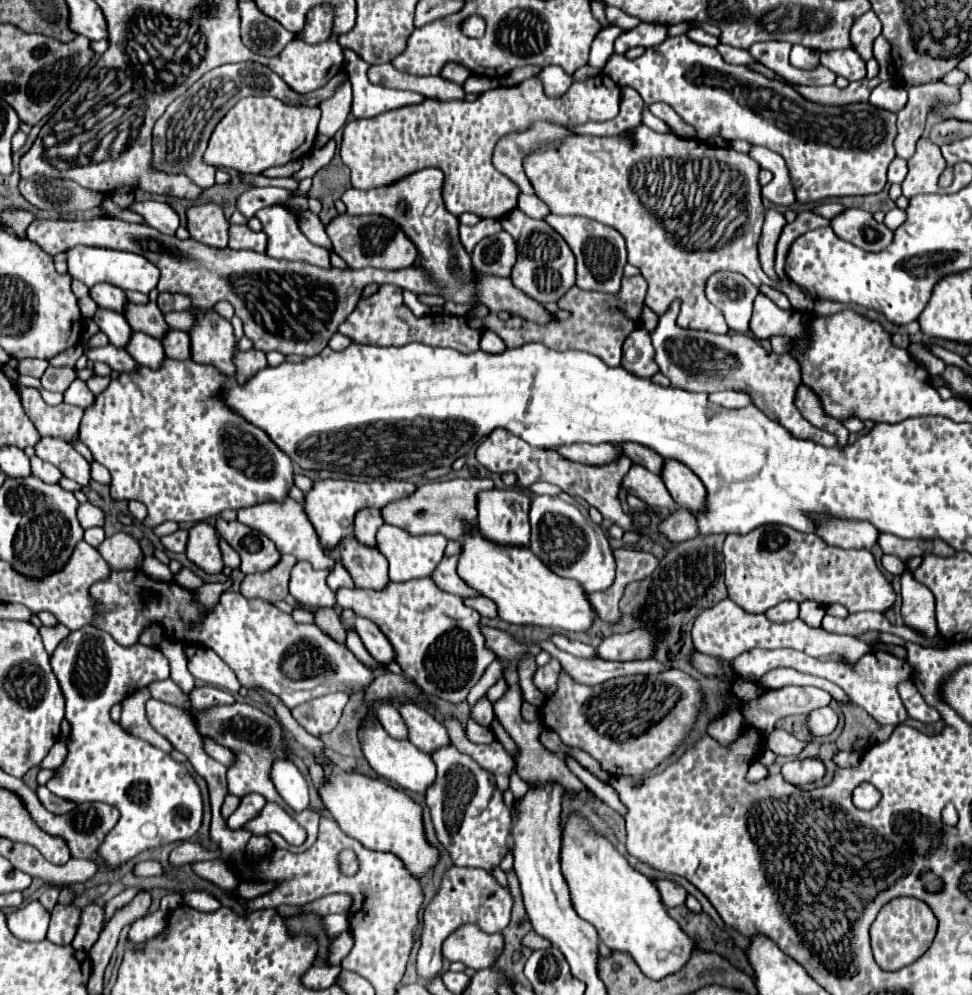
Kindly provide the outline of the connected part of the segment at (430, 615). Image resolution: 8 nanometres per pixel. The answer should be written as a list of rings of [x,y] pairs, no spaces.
[[[430,577],[390,583],[382,591],[342,587],[336,591],[336,603],[342,609],[352,609],[356,617],[374,621],[394,645],[396,663],[432,697],[452,703],[464,701],[470,687],[496,657],[486,647],[476,609],[464,605],[462,597],[442,591]]]

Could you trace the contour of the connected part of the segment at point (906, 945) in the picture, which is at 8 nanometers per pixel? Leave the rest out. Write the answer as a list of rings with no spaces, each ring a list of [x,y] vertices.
[[[896,897],[888,901],[880,909],[878,917],[870,927],[872,951],[874,951],[876,963],[886,971],[896,971],[914,963],[930,947],[936,935],[936,927],[938,927],[938,919],[924,901],[912,899],[912,897]]]

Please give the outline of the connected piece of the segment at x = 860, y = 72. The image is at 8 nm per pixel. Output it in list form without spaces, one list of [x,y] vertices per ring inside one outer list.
[[[836,49],[820,55],[820,63],[832,69],[836,75],[846,77],[848,81],[858,81],[866,77],[866,63],[854,53],[854,49]]]

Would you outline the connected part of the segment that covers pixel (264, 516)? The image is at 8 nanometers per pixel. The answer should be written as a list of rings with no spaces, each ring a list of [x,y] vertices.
[[[290,497],[284,503],[262,503],[262,505],[254,505],[250,509],[240,509],[238,521],[242,521],[244,525],[248,525],[252,529],[258,529],[268,539],[272,539],[280,553],[290,553],[298,559],[310,561],[314,569],[332,569],[334,567],[334,557],[326,555],[324,549],[318,545],[318,535],[314,533],[314,527],[310,525],[310,519],[306,517],[304,505],[296,503]]]

